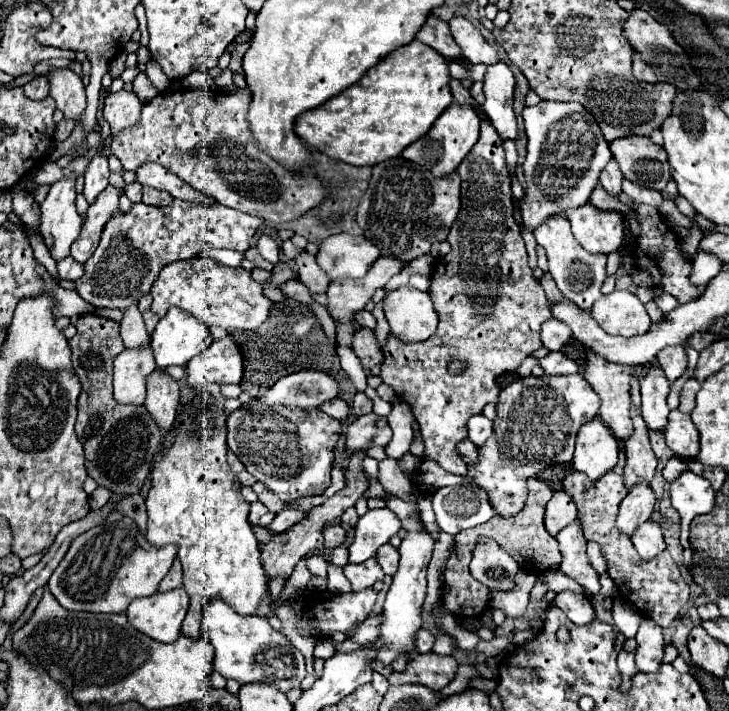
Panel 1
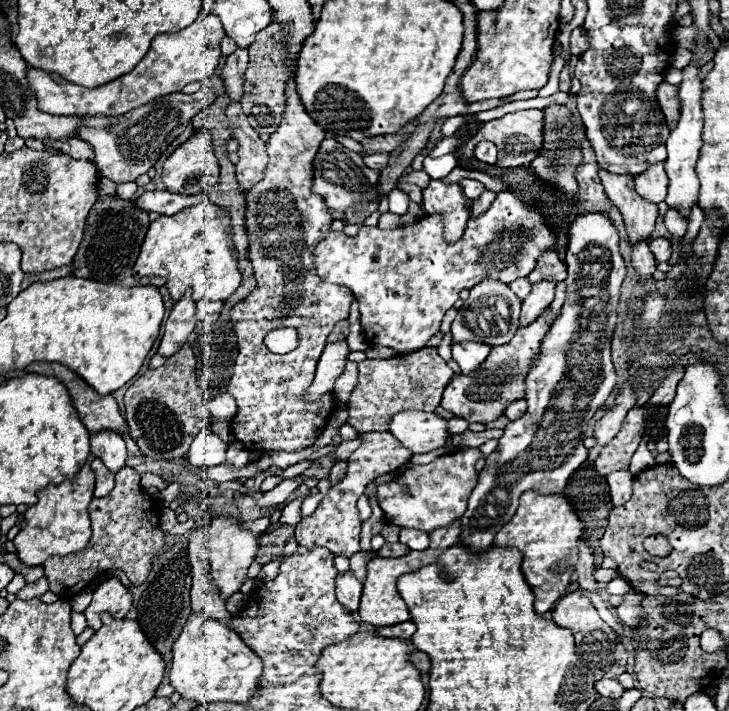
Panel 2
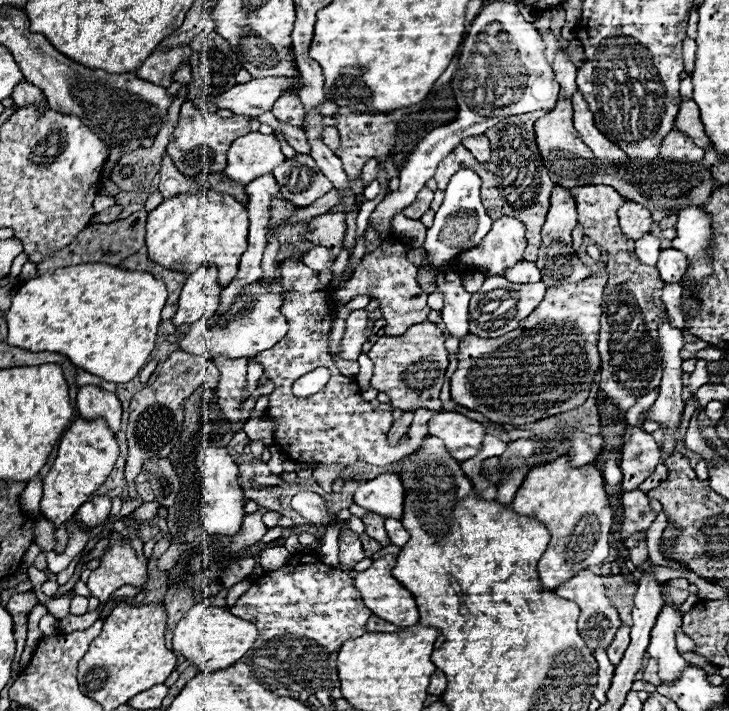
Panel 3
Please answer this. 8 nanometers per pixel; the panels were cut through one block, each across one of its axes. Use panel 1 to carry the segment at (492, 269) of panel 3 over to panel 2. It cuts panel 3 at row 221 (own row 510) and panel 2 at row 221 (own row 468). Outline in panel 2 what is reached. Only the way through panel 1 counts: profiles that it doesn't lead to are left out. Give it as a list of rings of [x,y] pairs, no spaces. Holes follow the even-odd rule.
[[[500,192],[492,206],[478,218],[470,218],[464,234],[458,242],[444,240],[442,218],[424,216],[410,226],[394,230],[380,230],[372,226],[360,226],[356,236],[342,232],[330,232],[314,250],[314,264],[318,276],[326,282],[350,288],[360,302],[360,320],[370,346],[386,346],[400,354],[414,352],[426,346],[426,342],[440,330],[444,312],[454,306],[464,288],[472,288],[482,280],[500,280],[504,284],[524,278],[534,270],[534,264],[542,252],[556,246],[556,236],[544,224],[542,214],[520,200],[514,192]]]

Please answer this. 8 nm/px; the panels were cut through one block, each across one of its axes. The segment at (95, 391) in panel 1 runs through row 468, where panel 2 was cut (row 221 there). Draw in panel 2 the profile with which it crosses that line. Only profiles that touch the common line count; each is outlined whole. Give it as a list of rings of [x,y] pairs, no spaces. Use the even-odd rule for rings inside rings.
[[[98,198],[94,208],[90,210],[90,216],[86,220],[84,228],[84,240],[74,256],[74,272],[76,278],[88,278],[96,282],[106,284],[118,284],[118,286],[142,286],[148,282],[154,282],[152,278],[134,278],[132,266],[138,258],[140,246],[144,242],[146,230],[150,226],[148,212],[136,208],[132,200],[118,200],[118,198]]]

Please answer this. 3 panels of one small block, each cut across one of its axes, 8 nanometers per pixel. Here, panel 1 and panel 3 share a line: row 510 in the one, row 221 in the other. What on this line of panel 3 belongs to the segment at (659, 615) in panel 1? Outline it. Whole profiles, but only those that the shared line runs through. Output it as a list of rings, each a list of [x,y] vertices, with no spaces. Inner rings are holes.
[[[578,186],[570,192],[576,198],[578,224],[582,224],[584,234],[604,248],[608,256],[608,286],[602,300],[604,314],[600,320],[602,328],[598,340],[602,356],[600,388],[614,406],[628,410],[642,394],[658,388],[662,380],[662,346],[658,342],[658,326],[662,322],[660,314],[666,308],[660,300],[664,282],[654,266],[638,262],[634,254],[634,240],[622,234],[616,210],[622,206],[624,198],[612,186]]]

